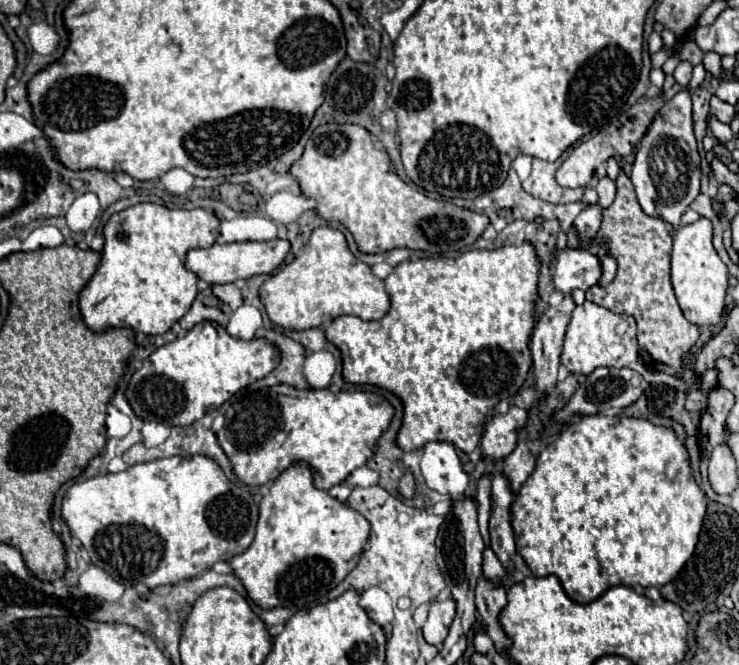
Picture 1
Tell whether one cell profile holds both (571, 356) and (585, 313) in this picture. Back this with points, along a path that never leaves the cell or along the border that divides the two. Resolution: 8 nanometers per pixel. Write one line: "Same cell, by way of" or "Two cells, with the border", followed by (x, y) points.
Same cell, by way of (574, 334)

